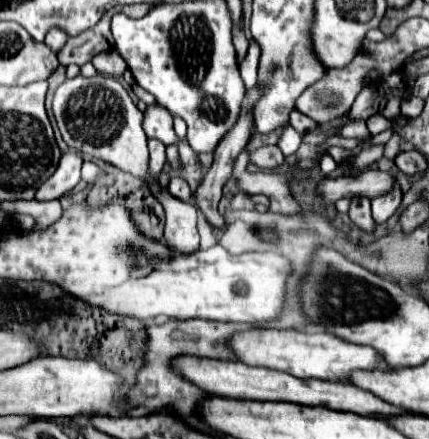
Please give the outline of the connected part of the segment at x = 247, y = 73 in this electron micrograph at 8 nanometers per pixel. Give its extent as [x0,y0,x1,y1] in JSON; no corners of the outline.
[239,41,259,91]

